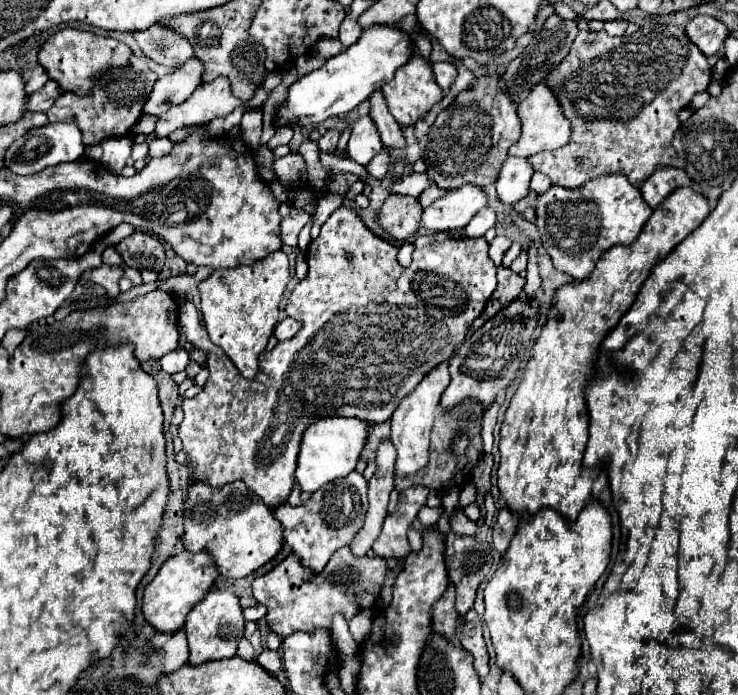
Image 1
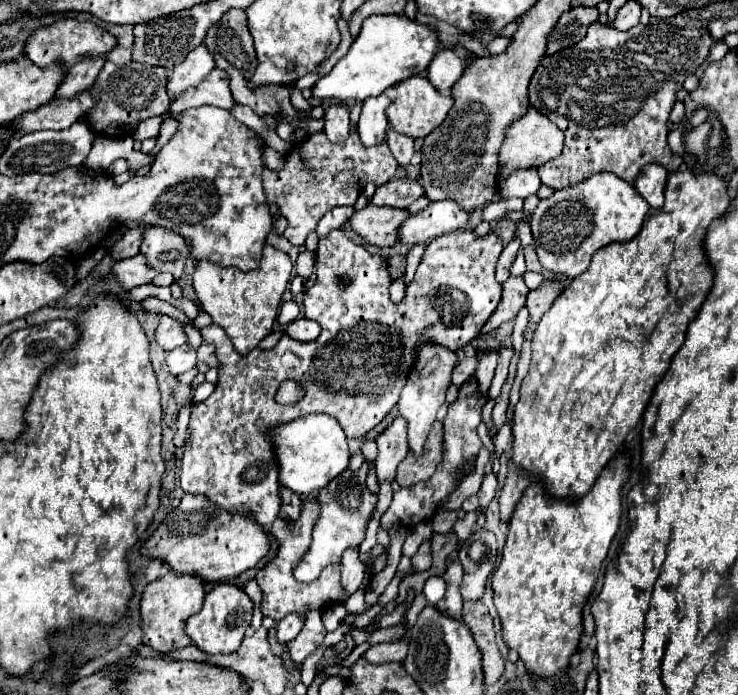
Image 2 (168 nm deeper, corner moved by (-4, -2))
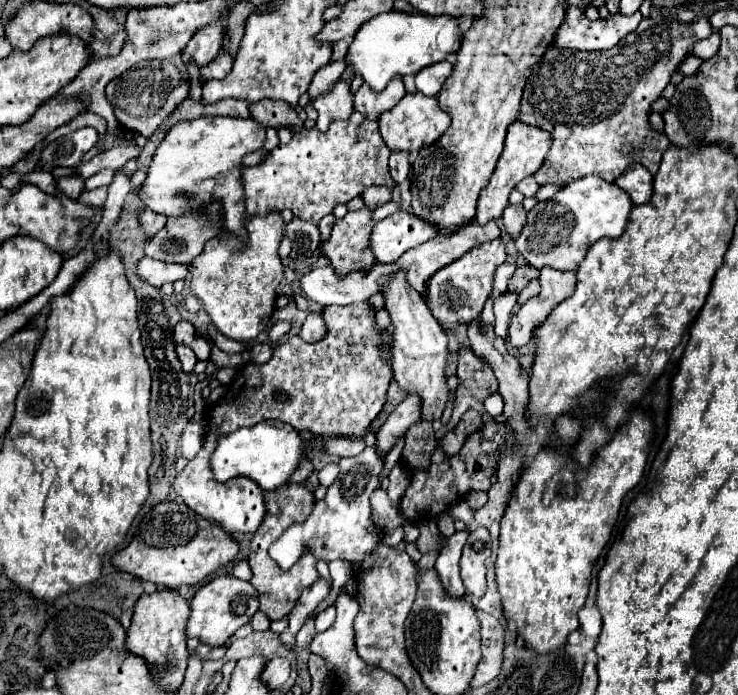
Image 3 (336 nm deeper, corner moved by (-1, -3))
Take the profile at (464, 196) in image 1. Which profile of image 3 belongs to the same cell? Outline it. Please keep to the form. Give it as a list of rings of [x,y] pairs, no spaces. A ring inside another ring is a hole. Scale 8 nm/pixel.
[[[399,211],[383,221],[377,221],[371,233],[371,249],[379,263],[397,261],[407,249],[425,243],[439,235],[435,223],[423,221],[415,213]]]

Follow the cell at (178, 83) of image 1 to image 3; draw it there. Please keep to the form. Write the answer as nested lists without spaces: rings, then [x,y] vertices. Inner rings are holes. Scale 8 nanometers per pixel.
[[[223,25],[203,29],[203,33],[195,35],[181,53],[183,65],[195,63],[197,67],[205,67],[219,55],[219,41],[223,39]]]

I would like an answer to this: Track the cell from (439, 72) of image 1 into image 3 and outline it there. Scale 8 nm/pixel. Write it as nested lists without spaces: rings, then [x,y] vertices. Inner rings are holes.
[[[439,61],[439,65],[431,65],[431,69],[423,69],[423,73],[419,73],[419,77],[415,77],[415,85],[417,91],[425,93],[425,95],[437,95],[445,83],[445,79],[449,77],[453,65],[449,61]]]

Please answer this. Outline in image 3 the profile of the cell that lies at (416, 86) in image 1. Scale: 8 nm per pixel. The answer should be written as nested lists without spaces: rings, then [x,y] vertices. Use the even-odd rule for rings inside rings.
[[[407,93],[393,109],[381,113],[379,127],[385,143],[393,151],[419,151],[425,145],[431,145],[439,139],[439,135],[445,133],[445,129],[451,125],[451,117],[439,107],[437,97],[427,97],[423,93]]]

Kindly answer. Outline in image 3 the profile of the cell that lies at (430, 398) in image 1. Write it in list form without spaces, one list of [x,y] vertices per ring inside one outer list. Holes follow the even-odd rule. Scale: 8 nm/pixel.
[[[395,273],[385,287],[385,309],[391,313],[391,323],[395,325],[393,333],[393,375],[399,389],[405,395],[417,395],[421,399],[421,421],[439,421],[445,403],[447,403],[447,335],[441,325],[435,321],[427,309],[421,293],[411,289],[403,281],[403,273]]]

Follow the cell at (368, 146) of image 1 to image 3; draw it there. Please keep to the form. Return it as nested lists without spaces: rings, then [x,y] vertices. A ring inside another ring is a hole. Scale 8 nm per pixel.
[[[391,81],[391,85],[387,85],[387,89],[383,89],[383,93],[371,93],[371,89],[367,89],[367,85],[363,85],[355,93],[355,109],[361,111],[369,121],[377,121],[377,117],[383,111],[395,107],[403,95],[405,95],[403,81]]]

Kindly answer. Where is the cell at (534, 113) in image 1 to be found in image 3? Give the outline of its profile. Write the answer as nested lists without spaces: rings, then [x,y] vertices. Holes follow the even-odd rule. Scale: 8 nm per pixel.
[[[515,121],[515,123],[509,125],[507,137],[505,137],[505,149],[503,149],[503,153],[497,161],[497,167],[495,167],[487,187],[483,189],[483,193],[479,197],[479,209],[477,209],[477,215],[475,215],[475,221],[479,225],[485,225],[491,219],[495,219],[495,221],[501,219],[501,215],[503,215],[507,203],[509,203],[507,199],[509,199],[509,193],[513,191],[513,187],[521,179],[533,175],[543,165],[543,159],[549,153],[549,149],[551,149],[551,133],[549,131],[545,131],[541,127],[531,127],[523,121]]]

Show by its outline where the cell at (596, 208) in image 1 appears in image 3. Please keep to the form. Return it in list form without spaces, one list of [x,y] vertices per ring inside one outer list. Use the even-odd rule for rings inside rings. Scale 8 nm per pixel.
[[[587,175],[565,185],[551,199],[537,203],[527,213],[527,225],[515,247],[535,269],[549,265],[561,271],[575,271],[593,243],[603,237],[619,237],[627,231],[631,209],[633,201],[623,189],[597,175]]]

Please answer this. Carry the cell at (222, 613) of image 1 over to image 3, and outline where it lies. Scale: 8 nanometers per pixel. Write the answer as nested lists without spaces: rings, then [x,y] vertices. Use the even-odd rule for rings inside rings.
[[[233,575],[215,577],[203,585],[191,599],[191,615],[187,621],[187,637],[197,639],[209,647],[223,647],[235,635],[235,631],[249,623],[259,607],[255,587],[249,581],[241,581]]]

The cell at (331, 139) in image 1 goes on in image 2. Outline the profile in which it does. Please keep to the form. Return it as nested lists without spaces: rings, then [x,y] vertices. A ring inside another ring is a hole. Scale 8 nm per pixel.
[[[330,104],[324,114],[324,134],[330,142],[342,142],[348,138],[350,110],[346,104]]]

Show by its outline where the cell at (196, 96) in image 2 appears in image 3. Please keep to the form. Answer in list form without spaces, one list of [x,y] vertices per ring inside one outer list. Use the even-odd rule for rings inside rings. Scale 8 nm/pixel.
[[[219,53],[209,65],[201,67],[201,83],[207,83],[209,79],[223,79],[231,71],[233,61],[227,57],[227,53]]]

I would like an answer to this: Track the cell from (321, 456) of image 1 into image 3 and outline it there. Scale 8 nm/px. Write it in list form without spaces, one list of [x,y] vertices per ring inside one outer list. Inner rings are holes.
[[[269,419],[253,427],[237,429],[235,433],[223,437],[217,445],[217,451],[211,457],[211,469],[215,479],[221,483],[231,477],[245,475],[257,481],[259,487],[263,487],[265,491],[273,491],[289,483],[291,475],[297,471],[301,461],[313,459],[313,449],[313,439],[301,439],[301,431],[297,431],[293,425]]]

